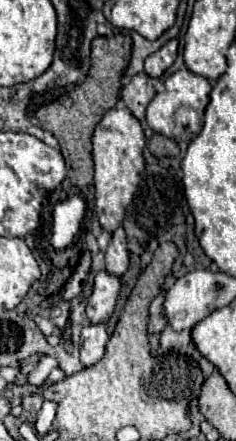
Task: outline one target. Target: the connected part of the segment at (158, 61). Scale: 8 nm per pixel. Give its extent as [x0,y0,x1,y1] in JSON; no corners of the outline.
[144,40,178,78]

